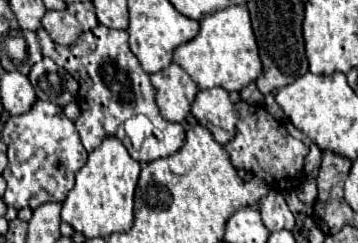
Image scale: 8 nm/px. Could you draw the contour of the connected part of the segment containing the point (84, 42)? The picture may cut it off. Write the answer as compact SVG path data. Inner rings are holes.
M97 25L97 27L95 27L95 29L93 29L93 31L87 31L87 33L81 33L81 35L79 35L79 39L77 39L77 41L75 41L75 43L73 43L73 47L63 47L63 45L57 45L57 43L53 43L53 41L51 41L51 37L49 37L49 35L47 35L47 31L45 31L45 29L37 29L37 39L39 39L39 45L41 45L41 51L43 51L43 55L45 55L45 57L49 57L49 59L53 59L53 61L55 61L55 63L57 63L57 65L59 65L59 67L65 67L65 69L67 69L67 71L69 71L69 73L71 73L71 75L73 75L73 79L77 79L77 83L79 83L79 91L77 91L77 105L79 105L79 109L81 109L81 115L79 115L79 119L77 119L77 121L75 121L75 127L77 127L77 131L79 131L79 135L81 135L81 141L83 141L83 147L85 147L85 149L87 149L87 151L93 151L93 149L95 149L95 147L97 147L97 145L99 145L99 143L101 143L101 139L103 139L103 137L105 137L105 135L115 135L115 137L117 137L117 139L121 139L121 141L123 141L123 145L125 145L125 147L127 147L127 149L129 149L129 153L131 153L131 157L135 157L135 159L137 159L137 161L141 161L141 160L146 160L146 159L147 159L147 156L146 156L146 155L147 155L147 154L150 154L150 158L149 158L149 160L155 160L155 159L159 159L159 158L164 158L164 157L167 157L167 156L169 156L169 155L171 155L171 153L175 153L175 151L177 151L177 149L179 149L179 147L181 147L181 145L183 145L183 141L185 141L185 129L183 129L183 125L179 125L179 123L169 123L169 121L165 121L165 119L161 119L161 115L159 115L159 109L157 109L157 105L155 105L155 89L153 89L153 87L151 87L151 81L149 81L149 75L147 75L147 73L145 73L145 71L143 71L143 69L141 69L141 65L139 65L139 61L137 61L137 57L135 57L135 55L133 55L133 53L131 53L131 51L129 51L129 35L127 35L127 33L125 33L125 31L115 31L115 29L109 29L109 27L105 27L105 25ZM123 121L125 121L125 123L124 123L124 125L129 125L129 126L128 126L128 129L127 129L127 133L133 133L133 132L135 132L135 130L134 130L134 129L135 129L135 127L132 127L132 126L130 126L130 125L144 125L144 126L141 126L141 127L144 127L144 128L143 128L143 129L149 129L149 130L147 130L147 136L146 136L146 137L145 137L145 139L144 139L144 141L143 141L143 143L142 143L142 144L141 144L141 147L140 147L140 150L139 150L139 153L140 153L140 159L139 159L139 153L137 153L137 151L133 151L133 147L131 147L131 143L129 143L129 139L127 139L127 135L125 135L125 133L123 133Z

